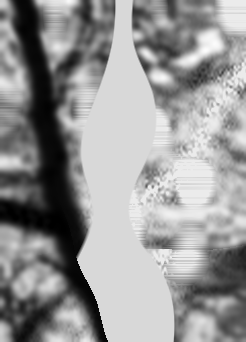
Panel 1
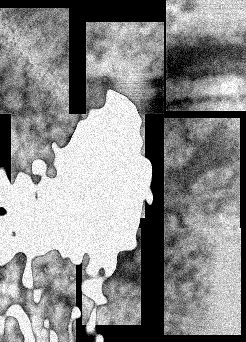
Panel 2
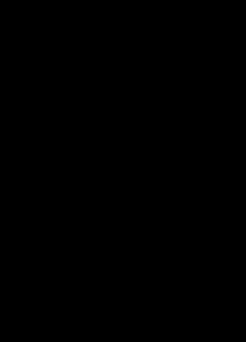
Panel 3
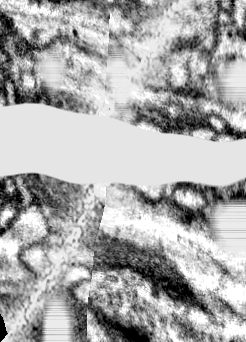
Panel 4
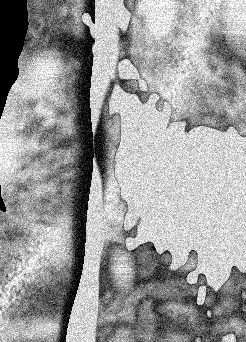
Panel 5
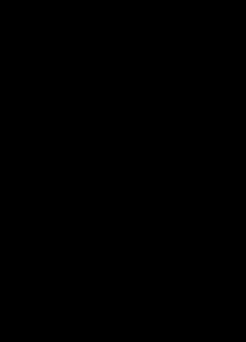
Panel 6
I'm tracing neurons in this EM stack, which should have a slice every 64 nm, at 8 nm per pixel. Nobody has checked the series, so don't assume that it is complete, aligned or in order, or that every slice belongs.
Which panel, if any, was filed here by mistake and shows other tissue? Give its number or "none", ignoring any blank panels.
4

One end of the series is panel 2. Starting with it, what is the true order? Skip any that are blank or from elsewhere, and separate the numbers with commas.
2, 5, 1

